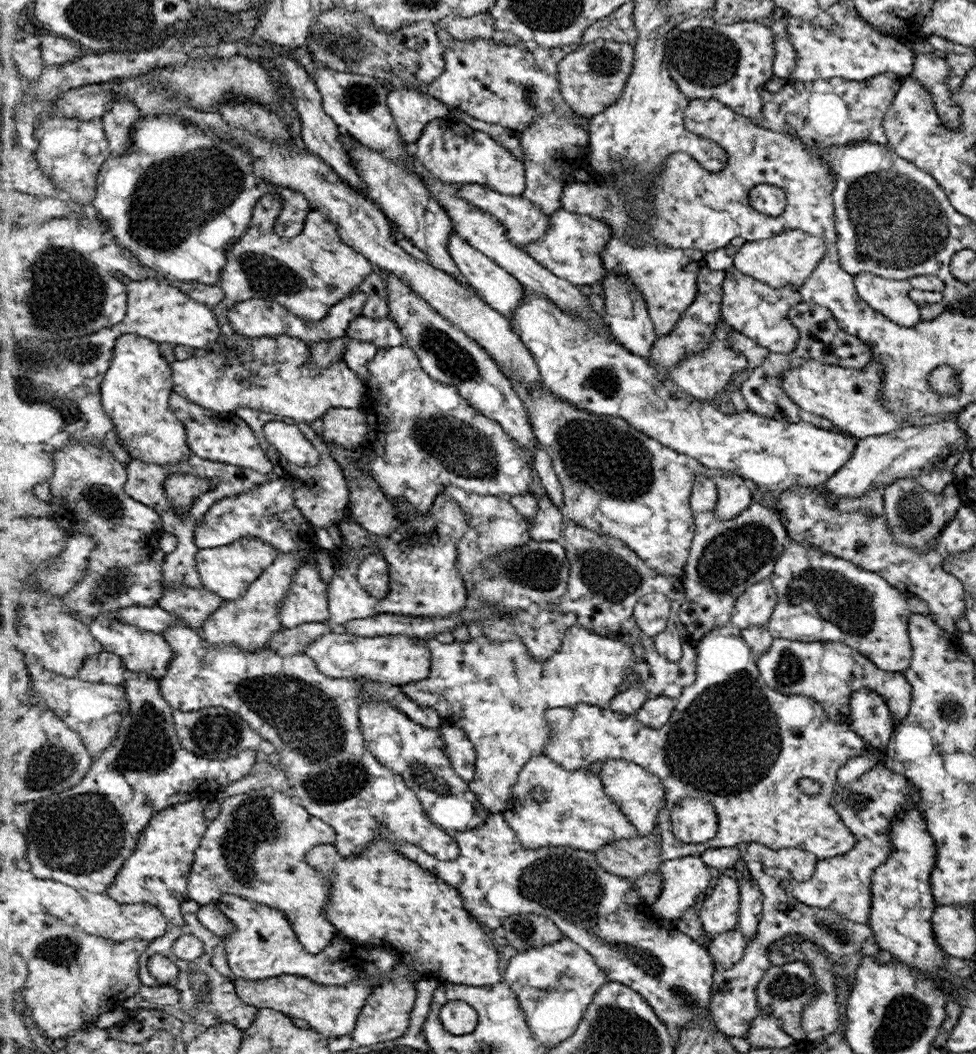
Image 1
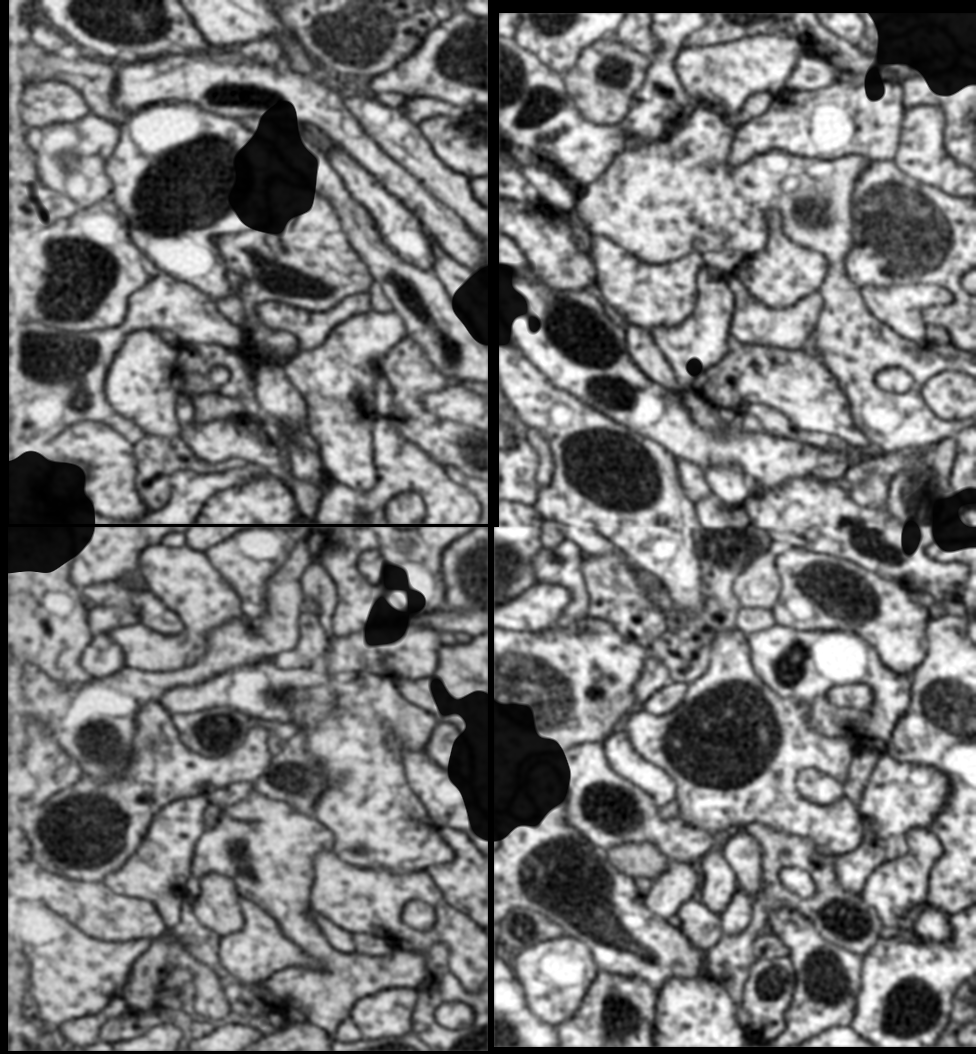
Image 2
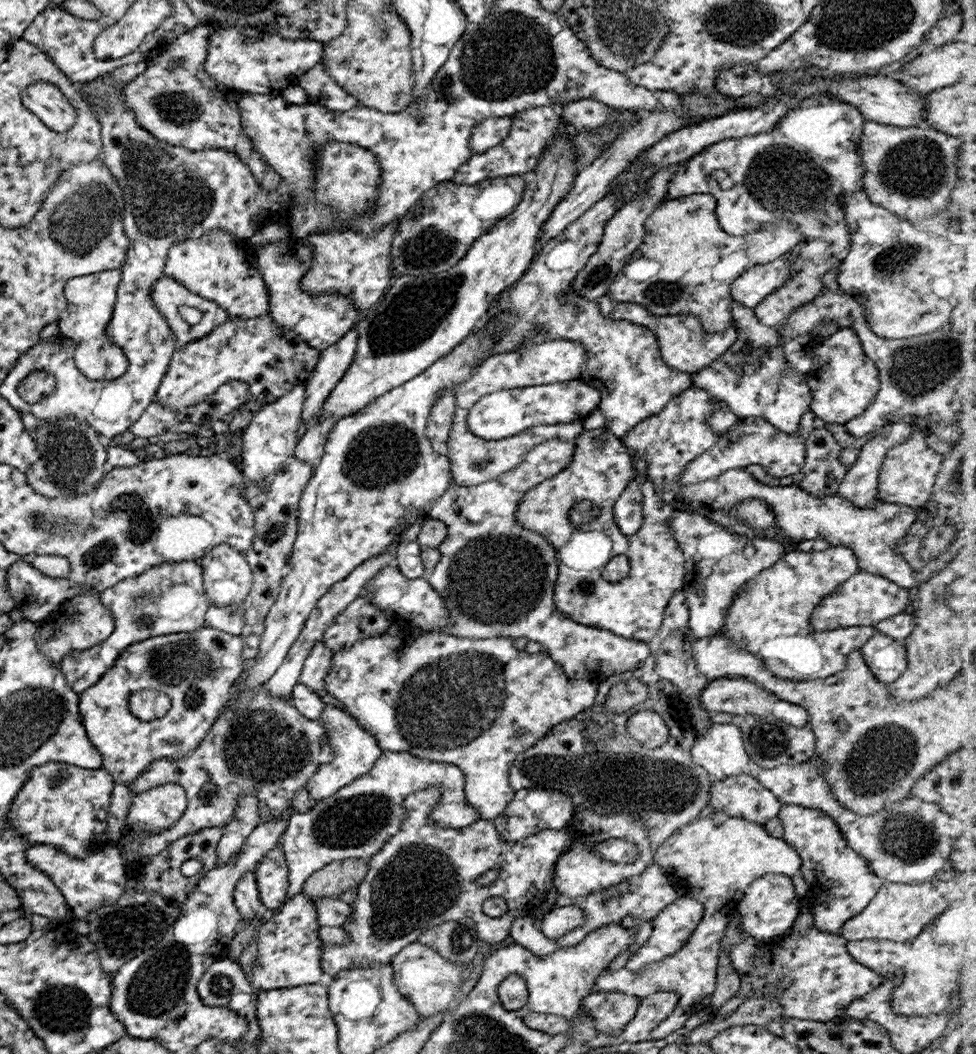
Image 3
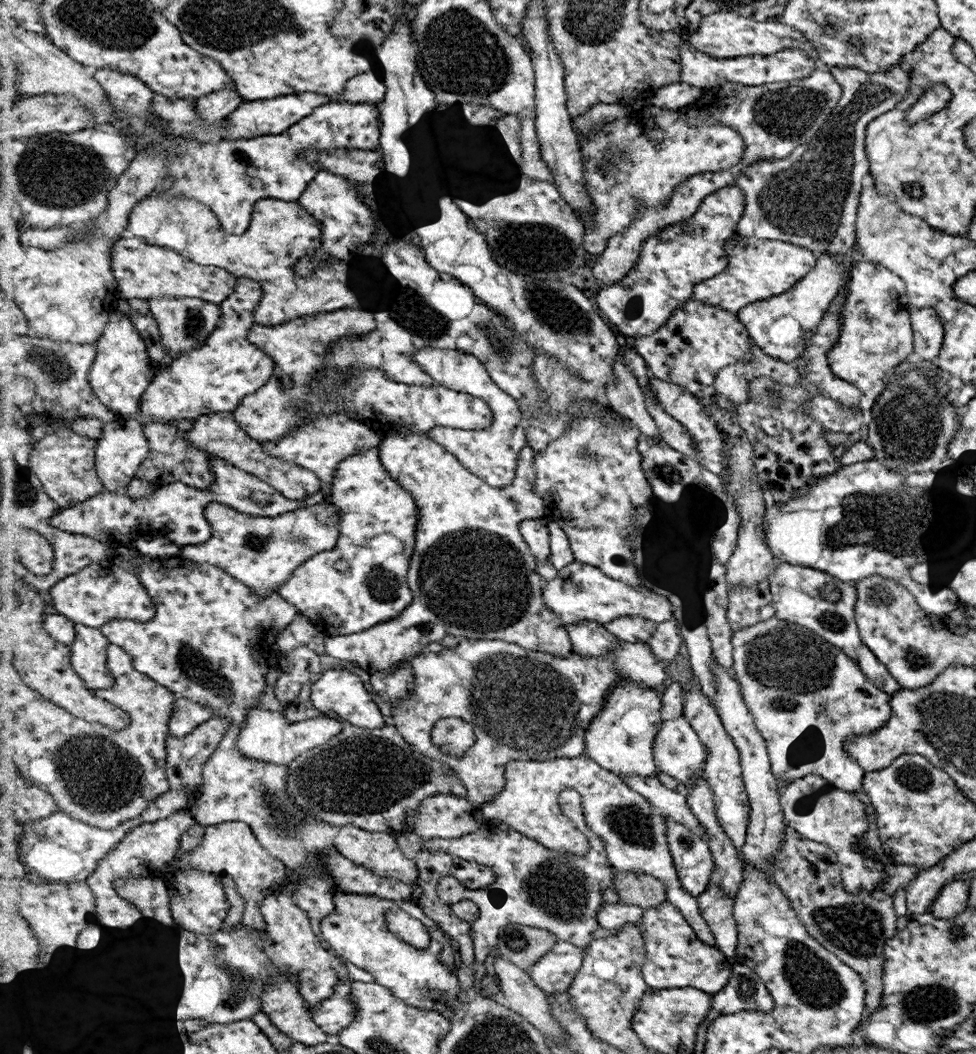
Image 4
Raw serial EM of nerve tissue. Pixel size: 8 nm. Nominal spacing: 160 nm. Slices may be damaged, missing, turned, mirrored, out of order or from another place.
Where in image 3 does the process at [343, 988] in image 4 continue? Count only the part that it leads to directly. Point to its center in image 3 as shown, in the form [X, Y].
[652, 1009]

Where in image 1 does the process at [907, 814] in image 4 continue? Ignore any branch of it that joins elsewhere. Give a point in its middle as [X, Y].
[869, 805]

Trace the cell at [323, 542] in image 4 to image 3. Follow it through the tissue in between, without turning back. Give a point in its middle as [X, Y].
[715, 563]

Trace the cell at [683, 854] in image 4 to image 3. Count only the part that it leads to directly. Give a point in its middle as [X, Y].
[271, 871]

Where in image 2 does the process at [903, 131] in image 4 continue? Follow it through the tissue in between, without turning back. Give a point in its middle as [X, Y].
[970, 130]

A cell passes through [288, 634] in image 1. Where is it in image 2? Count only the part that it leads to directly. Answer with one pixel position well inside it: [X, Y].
[313, 642]

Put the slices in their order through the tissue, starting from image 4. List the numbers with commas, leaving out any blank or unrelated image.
4, 3, 2, 1

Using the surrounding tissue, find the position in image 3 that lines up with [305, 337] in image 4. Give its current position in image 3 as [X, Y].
[670, 337]

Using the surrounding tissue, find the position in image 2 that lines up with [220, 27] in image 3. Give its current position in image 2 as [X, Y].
[765, 39]

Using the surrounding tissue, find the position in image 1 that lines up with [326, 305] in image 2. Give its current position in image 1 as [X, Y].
[318, 309]

